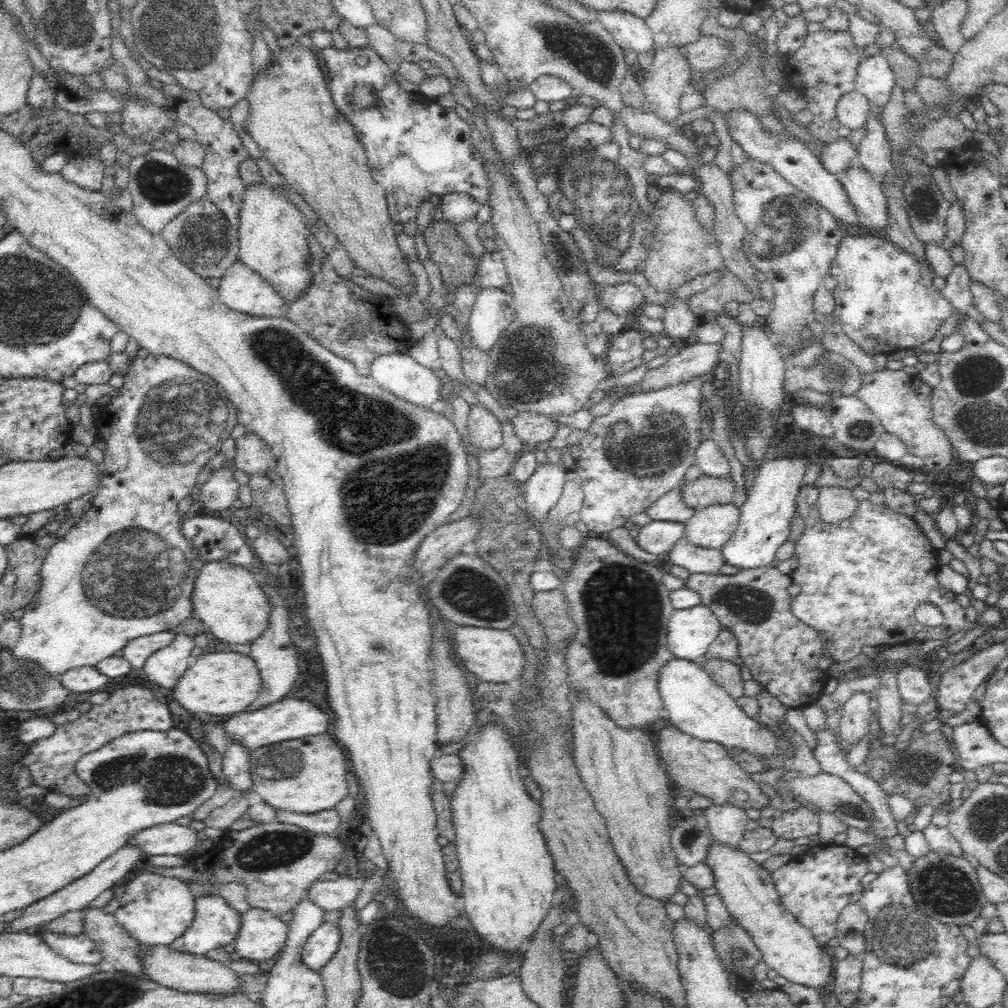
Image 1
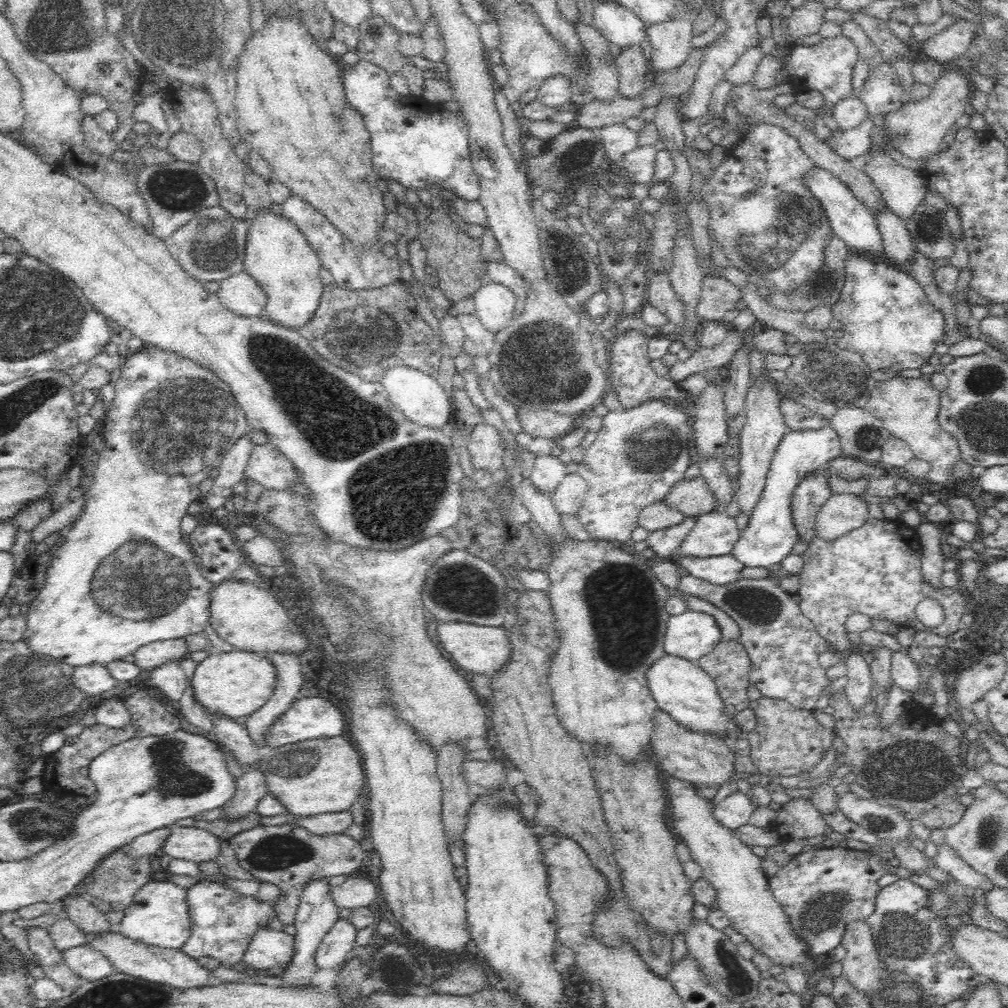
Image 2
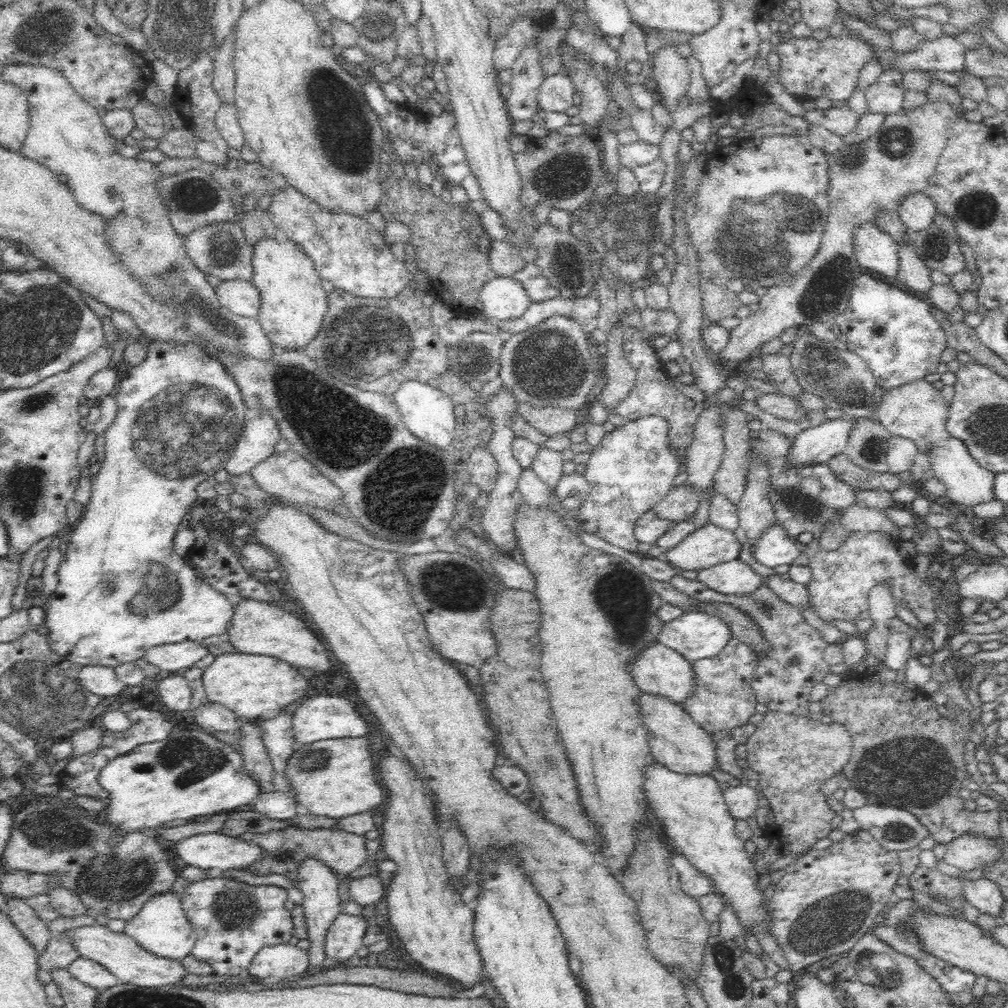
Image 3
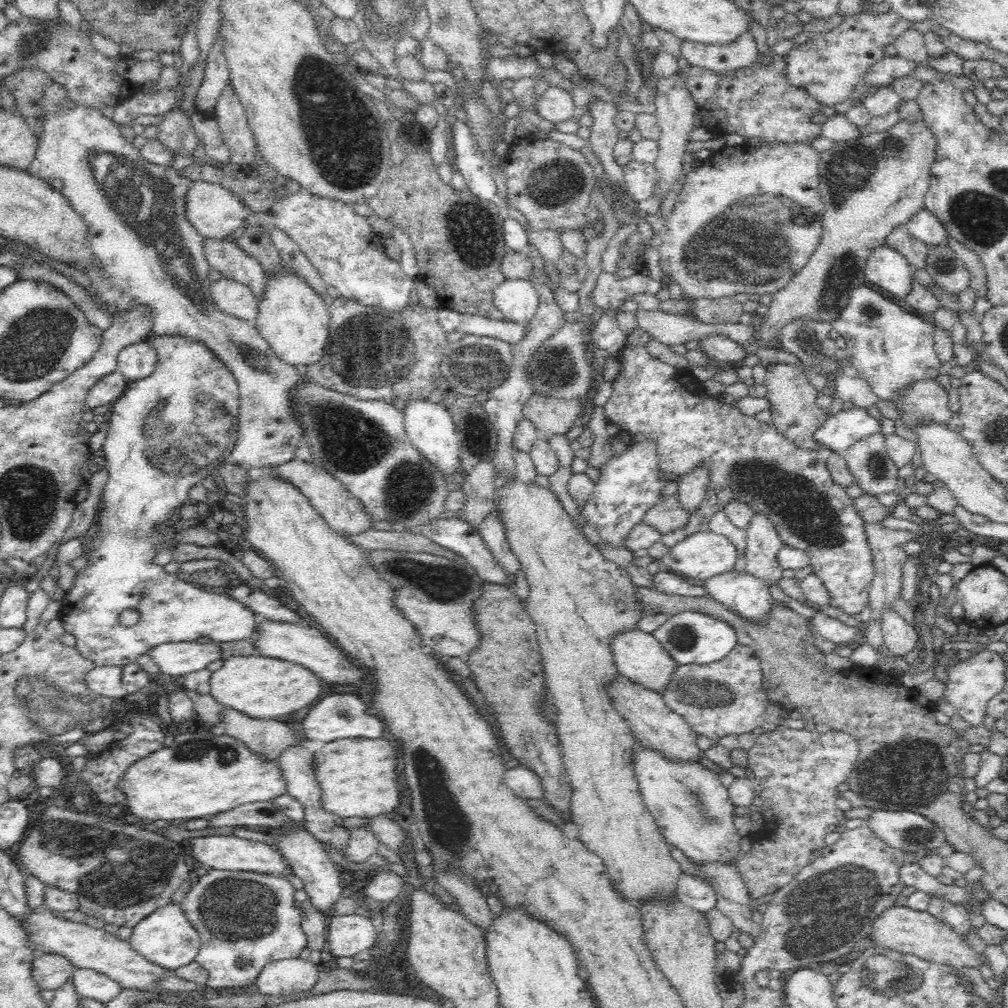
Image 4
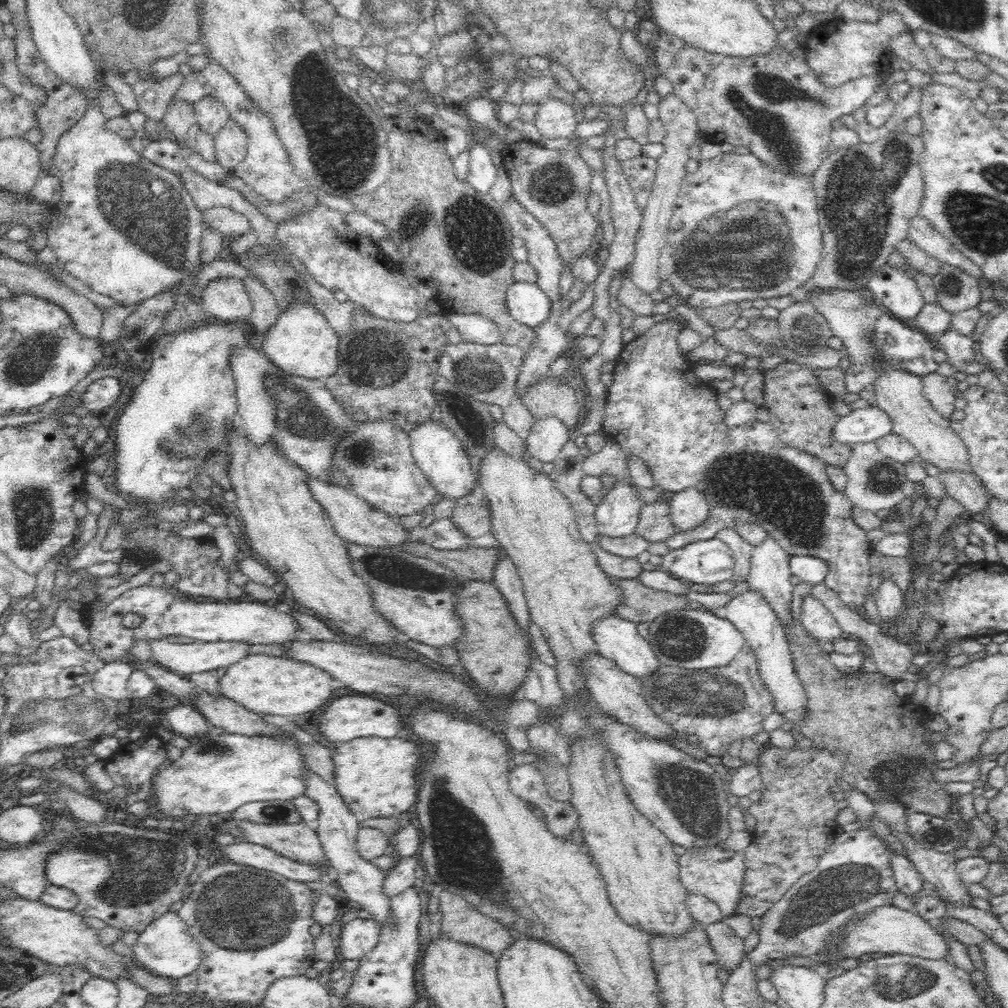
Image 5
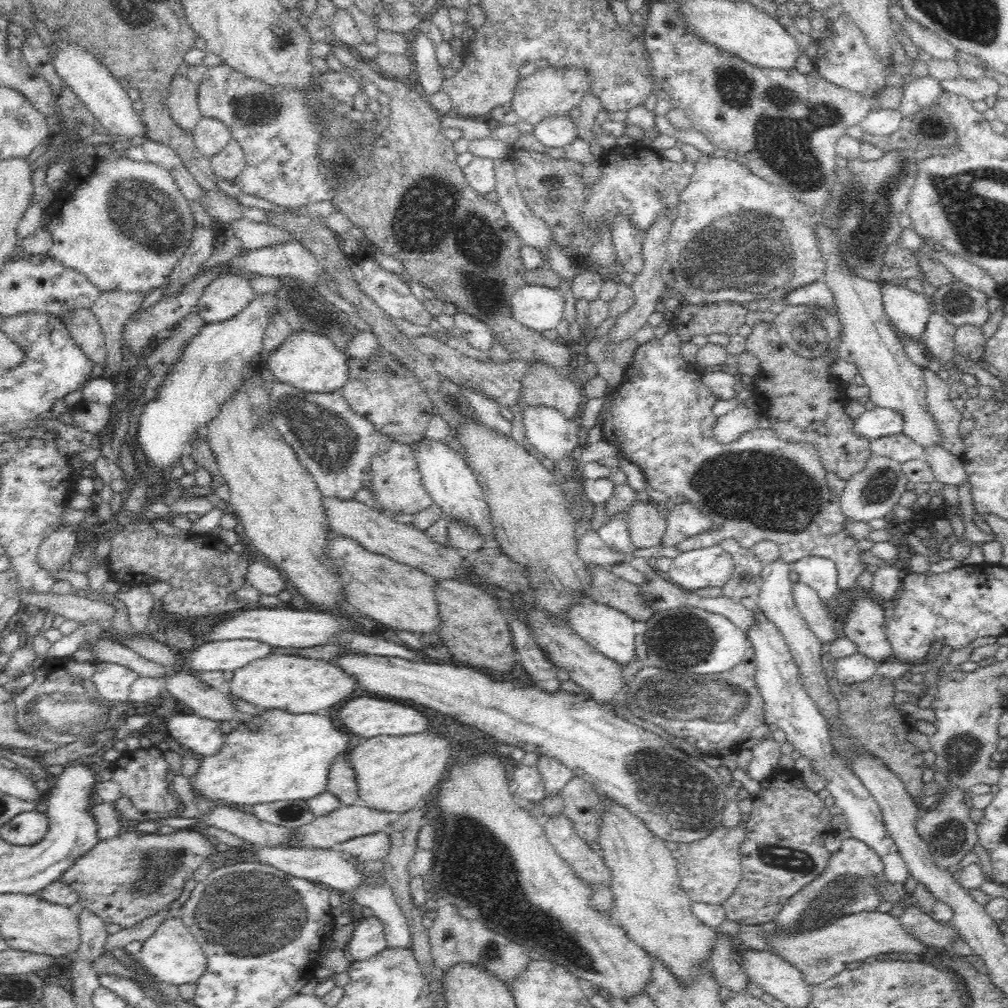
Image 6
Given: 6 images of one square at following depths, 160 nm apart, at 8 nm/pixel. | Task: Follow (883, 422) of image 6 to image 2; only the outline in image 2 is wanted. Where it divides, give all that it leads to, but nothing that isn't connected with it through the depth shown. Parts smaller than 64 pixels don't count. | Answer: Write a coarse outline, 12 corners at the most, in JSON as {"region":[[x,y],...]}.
{"region":[[830,424],[788,431],[731,555],[781,564],[799,540],[794,488],[841,455]]}

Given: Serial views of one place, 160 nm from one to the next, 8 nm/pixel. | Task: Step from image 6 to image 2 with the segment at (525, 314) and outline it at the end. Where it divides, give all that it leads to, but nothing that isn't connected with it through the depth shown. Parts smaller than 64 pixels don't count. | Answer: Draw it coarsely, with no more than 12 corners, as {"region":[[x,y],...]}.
{"region":[[490,281],[474,293],[474,314],[498,333],[516,316],[519,298]]}

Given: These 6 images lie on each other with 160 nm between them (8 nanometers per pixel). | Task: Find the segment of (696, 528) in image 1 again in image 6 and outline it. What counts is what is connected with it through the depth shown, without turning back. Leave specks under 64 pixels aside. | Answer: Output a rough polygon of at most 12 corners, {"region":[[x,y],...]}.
{"region":[[718,545],[680,553],[665,577],[680,589],[720,588],[730,554]]}

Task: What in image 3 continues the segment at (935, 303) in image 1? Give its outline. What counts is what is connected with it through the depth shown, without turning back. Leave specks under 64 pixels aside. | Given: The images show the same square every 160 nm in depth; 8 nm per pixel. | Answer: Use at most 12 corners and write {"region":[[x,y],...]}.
{"region":[[868,273],[834,321],[889,391],[938,370],[927,300]]}

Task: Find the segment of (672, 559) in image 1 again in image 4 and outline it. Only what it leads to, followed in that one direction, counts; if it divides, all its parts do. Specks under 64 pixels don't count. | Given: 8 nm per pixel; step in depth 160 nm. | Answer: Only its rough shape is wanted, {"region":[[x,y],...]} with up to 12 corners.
{"region":[[735,571],[704,581],[738,617],[766,626],[777,602],[756,577]]}

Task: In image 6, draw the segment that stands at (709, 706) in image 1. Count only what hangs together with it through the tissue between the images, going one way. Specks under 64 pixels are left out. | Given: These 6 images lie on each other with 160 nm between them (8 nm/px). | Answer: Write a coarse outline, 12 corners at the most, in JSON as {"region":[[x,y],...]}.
{"region":[[583,598],[565,621],[593,650],[634,660],[635,622]]}

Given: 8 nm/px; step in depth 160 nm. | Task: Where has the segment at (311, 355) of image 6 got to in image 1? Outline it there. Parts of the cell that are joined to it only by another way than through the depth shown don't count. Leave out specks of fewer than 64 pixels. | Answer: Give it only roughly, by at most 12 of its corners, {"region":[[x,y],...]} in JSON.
{"region":[[245,189],[239,261],[286,309],[314,273],[298,208]]}

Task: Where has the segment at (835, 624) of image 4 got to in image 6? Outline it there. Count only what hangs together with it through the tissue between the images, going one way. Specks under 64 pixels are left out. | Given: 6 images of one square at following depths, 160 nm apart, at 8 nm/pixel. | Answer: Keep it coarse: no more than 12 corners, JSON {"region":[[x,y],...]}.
{"region":[[800,581],[792,596],[822,645],[838,638],[835,620],[818,593]]}

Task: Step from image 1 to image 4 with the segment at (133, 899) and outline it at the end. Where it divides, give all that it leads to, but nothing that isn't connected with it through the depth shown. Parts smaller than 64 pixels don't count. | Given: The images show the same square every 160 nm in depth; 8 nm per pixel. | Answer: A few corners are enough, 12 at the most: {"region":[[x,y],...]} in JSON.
{"region":[[181,906],[140,921],[128,941],[153,965],[175,972],[202,942]]}

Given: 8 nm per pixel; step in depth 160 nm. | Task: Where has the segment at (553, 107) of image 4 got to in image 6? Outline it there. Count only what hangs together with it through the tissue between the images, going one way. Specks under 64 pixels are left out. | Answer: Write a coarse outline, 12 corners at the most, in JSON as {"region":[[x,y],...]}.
{"region":[[570,117],[544,119],[532,134],[546,149],[564,149],[578,136]]}

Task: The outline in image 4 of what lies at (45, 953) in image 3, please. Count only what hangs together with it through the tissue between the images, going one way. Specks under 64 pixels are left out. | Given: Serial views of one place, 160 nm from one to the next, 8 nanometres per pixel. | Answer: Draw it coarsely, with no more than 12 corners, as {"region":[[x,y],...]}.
{"region":[[40,954],[31,971],[38,991],[55,991],[74,968],[60,955]]}

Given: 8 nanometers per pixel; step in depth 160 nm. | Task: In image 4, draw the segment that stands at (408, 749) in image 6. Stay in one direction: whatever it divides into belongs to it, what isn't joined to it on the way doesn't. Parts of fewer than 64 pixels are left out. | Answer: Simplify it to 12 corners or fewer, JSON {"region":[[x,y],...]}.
{"region":[[343,738],[315,754],[322,804],[374,818],[402,803],[398,744]]}

